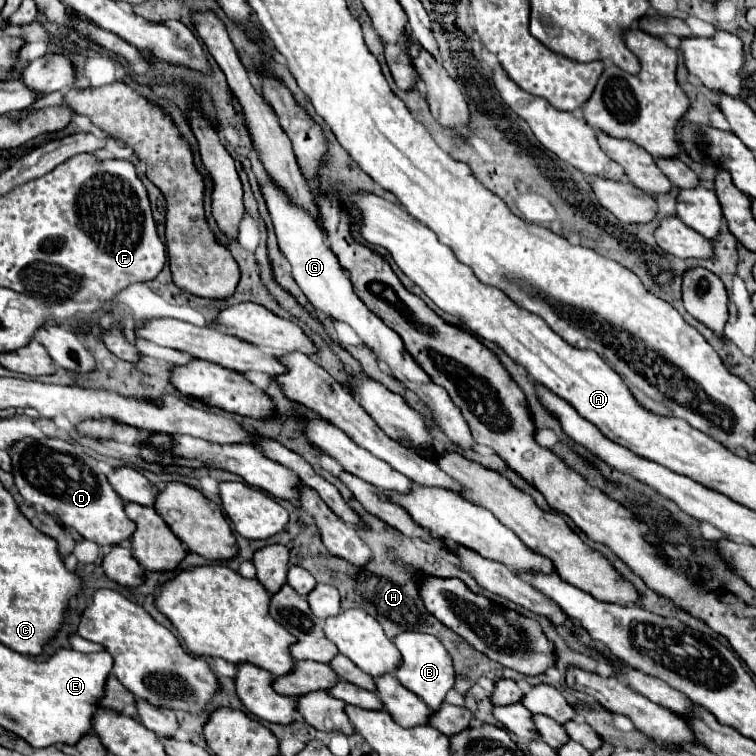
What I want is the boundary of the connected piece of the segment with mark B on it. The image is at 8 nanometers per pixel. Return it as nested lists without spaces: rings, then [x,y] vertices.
[[[405,631],[401,635],[397,635],[395,639],[397,649],[403,655],[403,665],[393,673],[403,687],[407,687],[409,691],[413,691],[417,697],[421,697],[433,711],[437,711],[441,707],[441,703],[445,701],[445,695],[449,689],[453,689],[455,685],[455,671],[453,671],[453,663],[451,663],[451,655],[447,653],[447,649],[437,641],[437,637],[427,635],[427,633],[415,633],[415,631]]]

